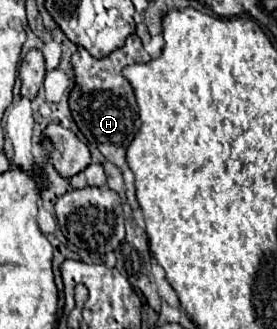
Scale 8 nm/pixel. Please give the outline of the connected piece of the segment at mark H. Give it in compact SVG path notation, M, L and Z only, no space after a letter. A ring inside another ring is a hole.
M129 35L121 49L115 49L113 53L109 53L103 59L91 57L83 47L79 47L79 51L71 57L71 65L75 71L75 87L69 95L69 107L71 107L73 119L75 119L77 127L81 129L81 133L85 135L85 139L89 143L93 143L107 161L111 161L113 165L117 165L123 171L125 185L127 185L127 201L133 211L139 209L139 205L135 199L133 173L127 165L125 153L127 153L127 147L131 145L135 133L139 131L141 121L139 121L139 107L137 107L137 101L133 95L133 89L131 89L129 81L121 75L121 71L127 65L145 63L149 59L151 57L143 49L143 43L137 35Z

